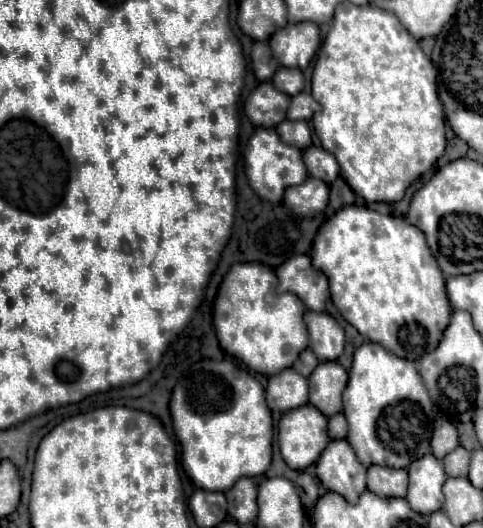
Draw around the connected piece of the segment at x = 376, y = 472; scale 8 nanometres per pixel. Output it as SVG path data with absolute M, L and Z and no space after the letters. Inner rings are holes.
M379 465L367 469L367 489L379 497L405 497L407 485L405 469L387 469Z

